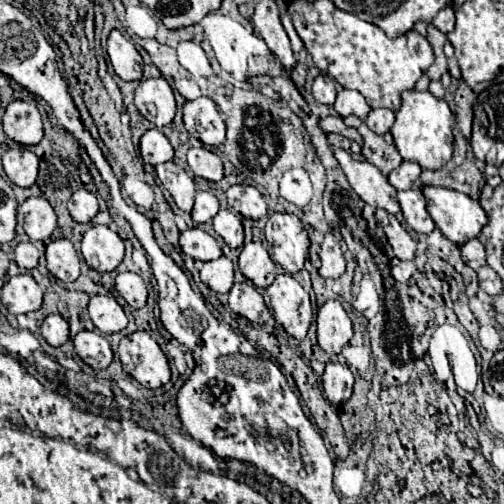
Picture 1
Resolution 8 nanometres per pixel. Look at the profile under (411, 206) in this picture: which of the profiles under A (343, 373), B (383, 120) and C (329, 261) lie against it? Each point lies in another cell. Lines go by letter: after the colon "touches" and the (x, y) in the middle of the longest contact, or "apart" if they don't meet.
A: apart
B: apart
C: apart

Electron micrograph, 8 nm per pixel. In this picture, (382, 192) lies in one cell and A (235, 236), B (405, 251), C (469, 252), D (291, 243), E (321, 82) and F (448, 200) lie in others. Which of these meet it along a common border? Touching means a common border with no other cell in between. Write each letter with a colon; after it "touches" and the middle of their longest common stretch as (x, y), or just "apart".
A: apart
B: touches (391, 213)
C: apart
D: apart
E: apart
F: apart

